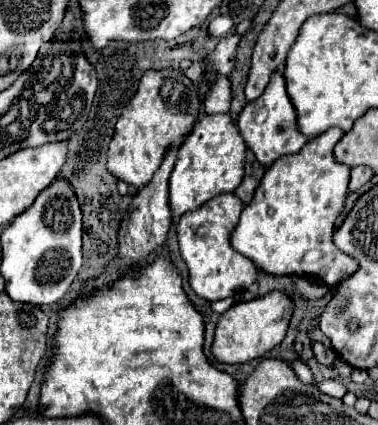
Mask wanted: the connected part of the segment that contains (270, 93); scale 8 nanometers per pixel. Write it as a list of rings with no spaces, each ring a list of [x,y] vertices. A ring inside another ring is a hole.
[[[273,74],[271,76],[271,82],[269,86],[265,88],[263,96],[259,96],[259,100],[253,100],[249,102],[243,112],[239,114],[239,130],[241,130],[241,136],[245,140],[245,144],[249,146],[249,150],[257,156],[257,160],[263,164],[263,166],[271,166],[273,162],[277,162],[281,156],[287,156],[287,154],[297,154],[307,138],[297,130],[297,122],[295,122],[295,108],[287,96],[287,90],[285,90],[285,80],[281,74]]]

